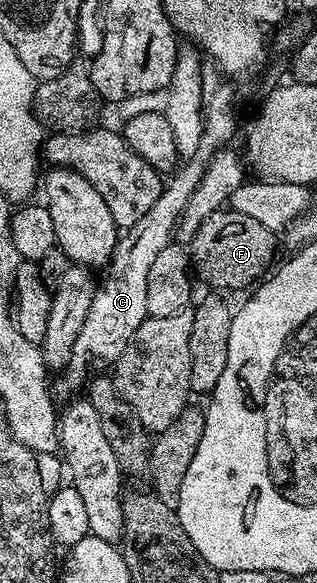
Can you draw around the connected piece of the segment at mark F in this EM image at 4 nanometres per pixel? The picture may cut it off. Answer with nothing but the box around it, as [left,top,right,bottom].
[188,208,277,290]

